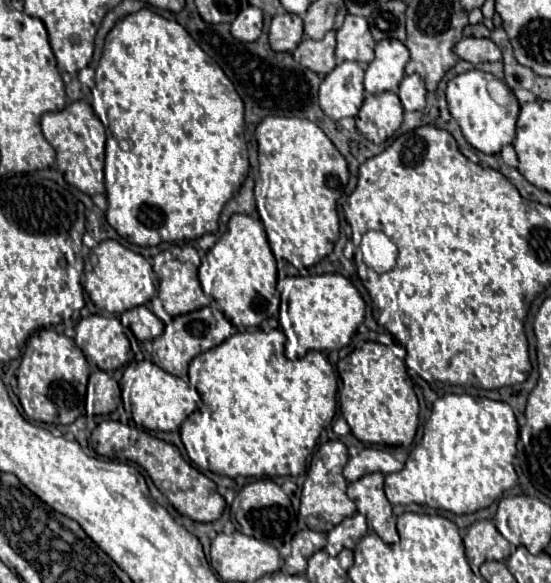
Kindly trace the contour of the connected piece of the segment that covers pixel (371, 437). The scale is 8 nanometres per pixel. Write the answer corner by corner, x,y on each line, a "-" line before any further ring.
366,342
360,350
352,352
344,360
337,363
337,372
344,382
340,392
340,412
346,418
352,434
366,444
382,444
382,446
410,446
419,426
419,403
412,390
412,380
406,372
406,351
397,343
391,345

